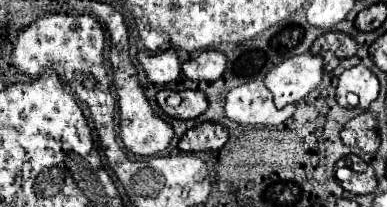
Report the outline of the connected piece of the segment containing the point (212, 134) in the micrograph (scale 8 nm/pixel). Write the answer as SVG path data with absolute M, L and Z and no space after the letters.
M202 123L186 131L186 135L180 139L178 147L186 153L198 153L198 151L214 151L224 147L228 141L228 129L218 123Z

